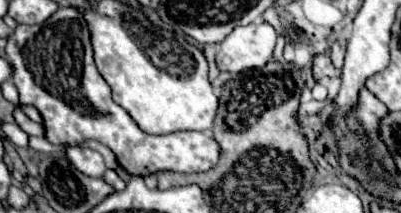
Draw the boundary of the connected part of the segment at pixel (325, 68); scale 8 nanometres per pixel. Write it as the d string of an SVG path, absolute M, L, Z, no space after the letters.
M319 55L319 57L315 57L315 61L313 61L313 75L315 75L315 79L321 79L321 77L325 77L325 75L327 75L327 77L339 77L341 71L333 67L329 55Z

